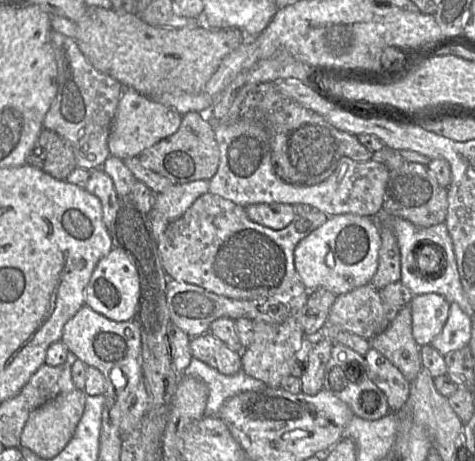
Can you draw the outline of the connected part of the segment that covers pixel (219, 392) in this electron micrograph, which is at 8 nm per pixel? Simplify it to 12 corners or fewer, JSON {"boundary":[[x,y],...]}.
{"boundary":[[195,357],[182,375],[206,384],[205,416],[237,394],[267,388],[243,370],[224,375]]}

